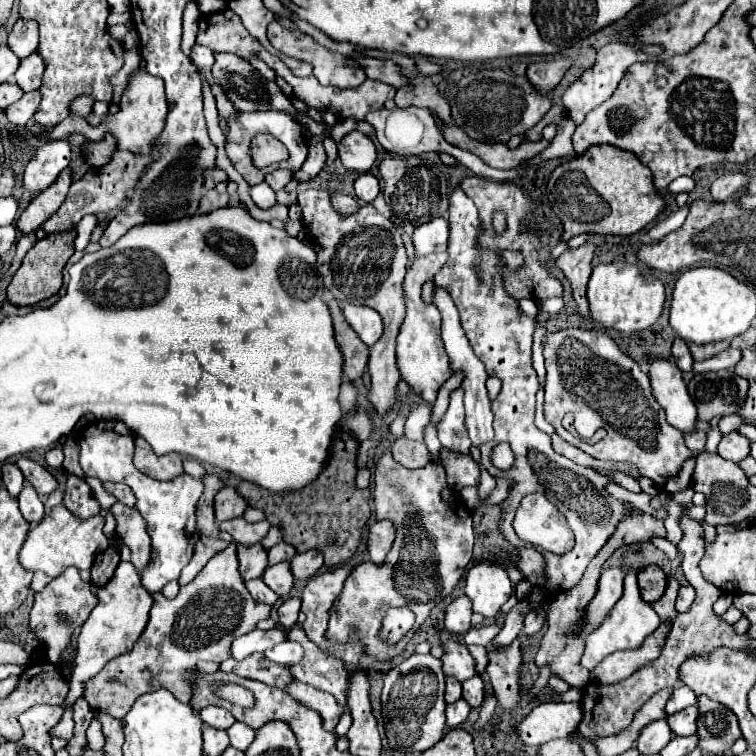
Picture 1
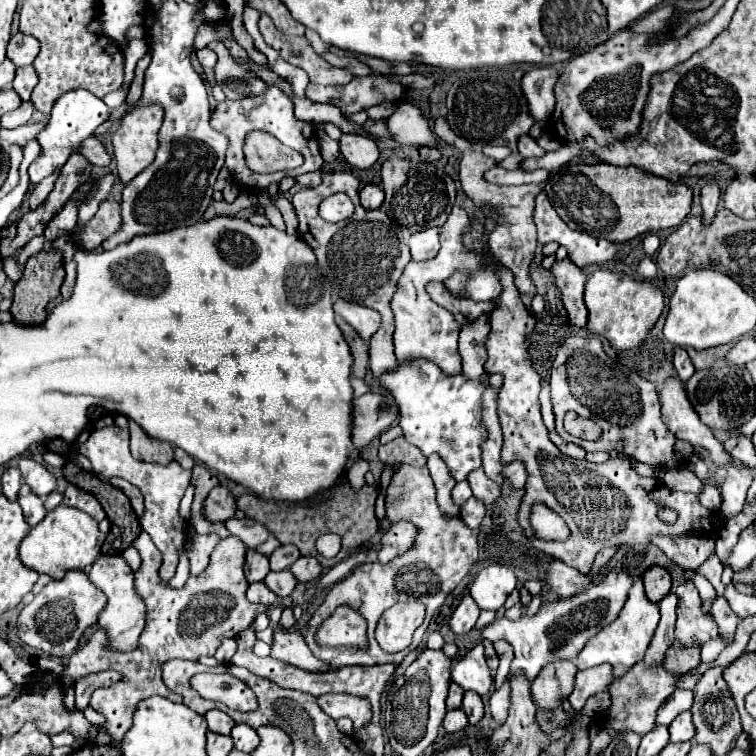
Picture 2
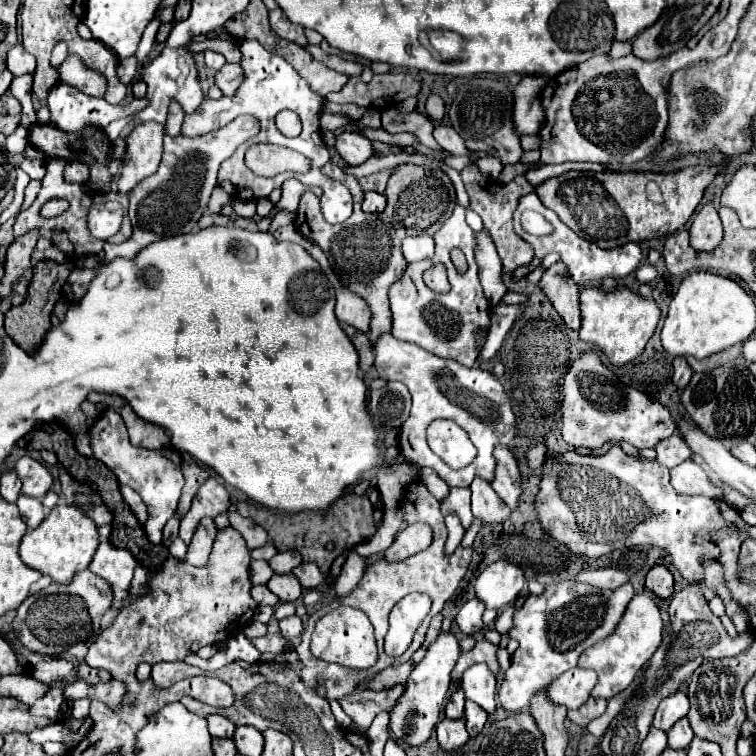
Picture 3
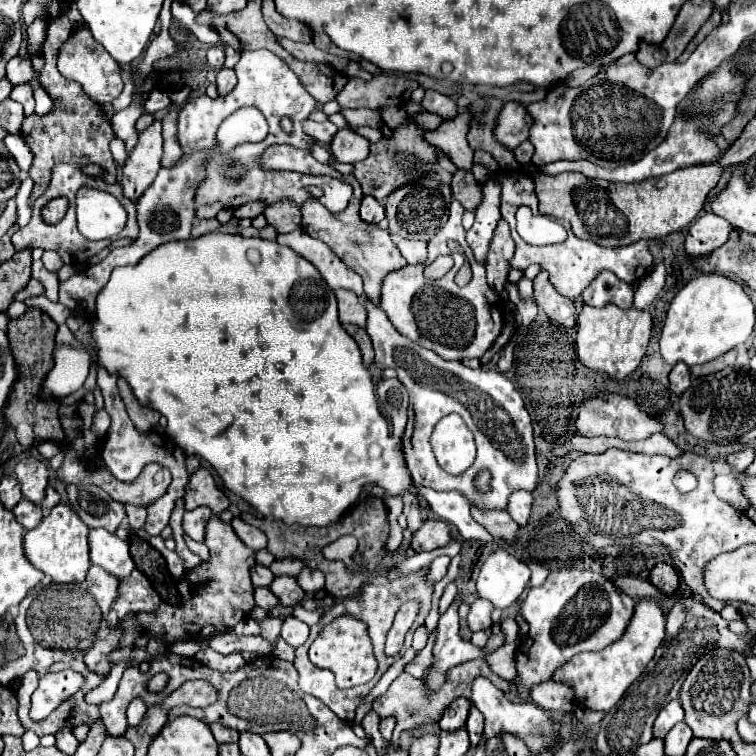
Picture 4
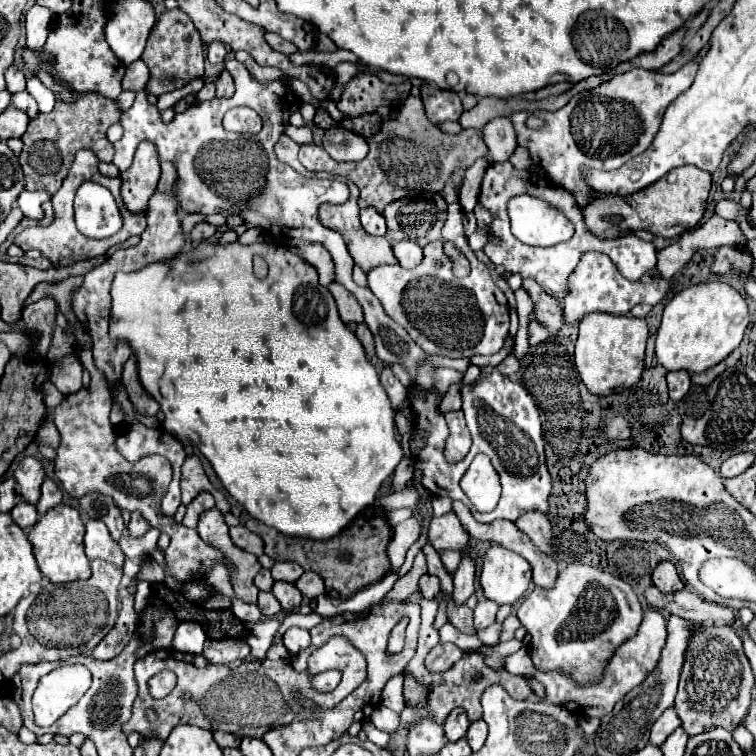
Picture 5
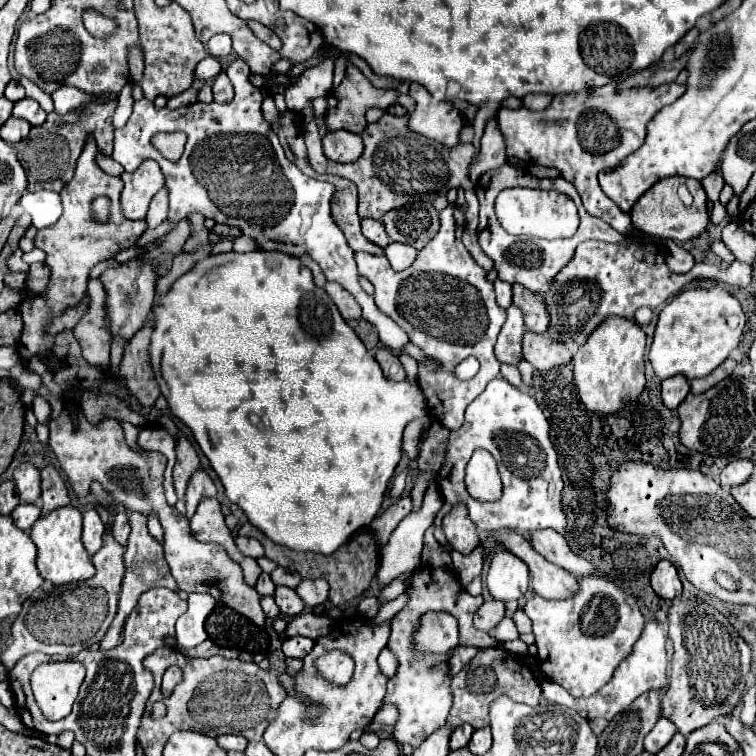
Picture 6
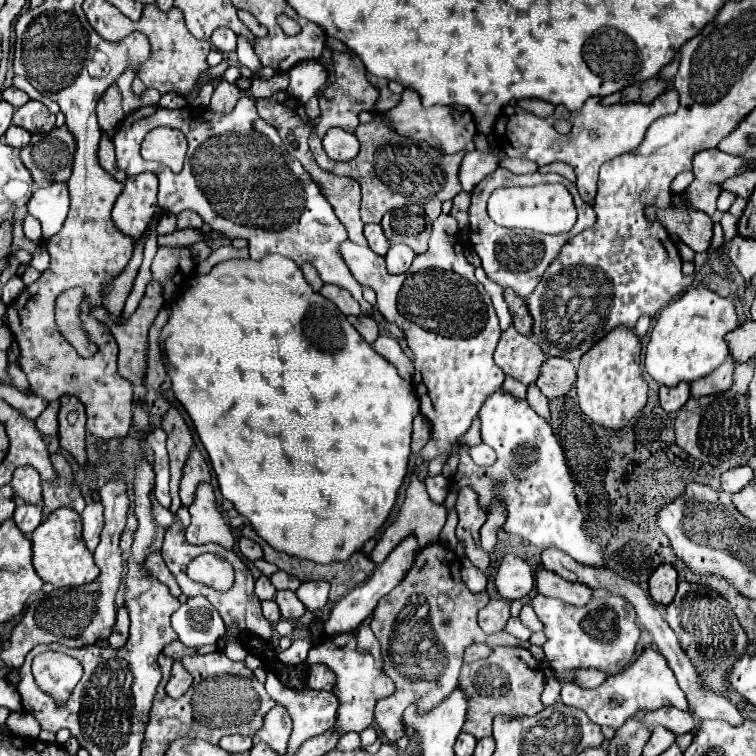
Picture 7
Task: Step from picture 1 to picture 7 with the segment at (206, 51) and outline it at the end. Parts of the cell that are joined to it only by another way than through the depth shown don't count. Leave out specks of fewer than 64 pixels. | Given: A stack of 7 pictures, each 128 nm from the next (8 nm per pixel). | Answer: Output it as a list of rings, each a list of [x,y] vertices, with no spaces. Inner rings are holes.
[[[216,28],[216,32],[210,36],[210,42],[220,52],[236,50],[236,34],[230,28]]]

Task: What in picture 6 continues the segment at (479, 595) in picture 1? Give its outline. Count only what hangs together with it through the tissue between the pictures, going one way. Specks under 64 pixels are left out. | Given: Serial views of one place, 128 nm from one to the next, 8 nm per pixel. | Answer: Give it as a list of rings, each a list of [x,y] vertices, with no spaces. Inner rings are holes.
[[[498,550],[490,562],[488,570],[488,590],[496,600],[508,602],[518,600],[526,594],[530,580],[530,570],[517,556],[508,550]],[[526,584],[526,586],[514,586]]]

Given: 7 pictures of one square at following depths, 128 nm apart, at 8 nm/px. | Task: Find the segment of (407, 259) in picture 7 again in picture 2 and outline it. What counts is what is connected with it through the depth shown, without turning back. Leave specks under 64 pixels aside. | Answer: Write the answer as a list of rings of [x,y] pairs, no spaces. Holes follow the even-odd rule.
[[[428,228],[424,232],[416,232],[410,236],[410,254],[412,260],[428,260],[438,252],[438,228]]]

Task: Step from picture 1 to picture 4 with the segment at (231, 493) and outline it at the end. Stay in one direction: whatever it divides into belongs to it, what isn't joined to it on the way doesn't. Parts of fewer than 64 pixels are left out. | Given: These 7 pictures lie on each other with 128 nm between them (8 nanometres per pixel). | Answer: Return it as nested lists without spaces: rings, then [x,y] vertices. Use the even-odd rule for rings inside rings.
[[[200,466],[196,472],[190,474],[184,504],[186,510],[194,510],[196,506],[208,506],[212,514],[222,514],[230,506],[228,498],[216,488],[212,474],[204,466]],[[184,536],[184,540],[186,540],[187,547],[190,548],[194,554],[198,554],[202,560],[206,560],[206,562],[208,562],[210,554],[206,545],[190,540],[188,536]]]

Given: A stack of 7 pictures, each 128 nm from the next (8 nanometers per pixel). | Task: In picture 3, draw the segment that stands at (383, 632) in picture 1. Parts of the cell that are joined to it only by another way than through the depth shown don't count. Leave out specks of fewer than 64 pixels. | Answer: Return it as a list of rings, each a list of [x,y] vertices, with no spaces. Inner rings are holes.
[[[408,594],[390,612],[390,630],[384,639],[384,651],[398,657],[412,642],[418,624],[430,612],[430,598],[426,594]]]

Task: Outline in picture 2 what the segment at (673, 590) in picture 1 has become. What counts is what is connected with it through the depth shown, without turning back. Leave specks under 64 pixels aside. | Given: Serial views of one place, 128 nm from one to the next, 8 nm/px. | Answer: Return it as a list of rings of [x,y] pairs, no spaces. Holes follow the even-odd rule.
[[[670,592],[668,596],[664,596],[658,606],[660,606],[660,621],[655,630],[652,642],[646,650],[646,656],[620,680],[616,680],[610,686],[610,696],[612,696],[612,704],[610,704],[610,712],[608,712],[608,730],[616,732],[622,728],[630,728],[636,734],[644,736],[652,730],[654,720],[656,720],[656,710],[660,708],[660,704],[678,688],[678,680],[683,675],[674,675],[672,672],[664,672],[664,668],[660,668],[662,660],[664,660],[664,652],[672,646],[672,634],[674,634],[674,622],[676,622],[676,594]]]

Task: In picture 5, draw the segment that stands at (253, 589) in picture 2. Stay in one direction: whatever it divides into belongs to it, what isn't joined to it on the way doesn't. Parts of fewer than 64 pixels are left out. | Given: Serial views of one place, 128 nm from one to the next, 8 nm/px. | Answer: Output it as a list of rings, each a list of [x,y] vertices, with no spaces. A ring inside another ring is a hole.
[[[260,592],[256,604],[258,604],[262,616],[268,616],[268,618],[276,616],[276,614],[282,610],[282,608],[280,608],[280,602],[276,600],[276,596],[274,596],[272,592]]]

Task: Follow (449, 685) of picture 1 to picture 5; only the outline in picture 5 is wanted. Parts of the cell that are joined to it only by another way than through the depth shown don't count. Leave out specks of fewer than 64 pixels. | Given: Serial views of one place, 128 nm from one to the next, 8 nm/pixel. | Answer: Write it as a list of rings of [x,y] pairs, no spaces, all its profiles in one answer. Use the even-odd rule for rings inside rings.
[[[456,708],[456,710],[446,718],[446,724],[444,724],[444,732],[446,732],[448,742],[456,742],[456,740],[464,738],[468,726],[470,726],[470,722],[468,722],[466,712],[460,710],[460,708]]]

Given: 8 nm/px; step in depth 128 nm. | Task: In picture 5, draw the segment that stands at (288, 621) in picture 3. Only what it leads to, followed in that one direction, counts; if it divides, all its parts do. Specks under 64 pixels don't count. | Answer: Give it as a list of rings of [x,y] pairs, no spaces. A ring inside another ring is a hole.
[[[290,628],[284,634],[284,646],[288,648],[290,654],[298,654],[300,650],[304,650],[310,644],[310,632],[302,630],[302,628]]]

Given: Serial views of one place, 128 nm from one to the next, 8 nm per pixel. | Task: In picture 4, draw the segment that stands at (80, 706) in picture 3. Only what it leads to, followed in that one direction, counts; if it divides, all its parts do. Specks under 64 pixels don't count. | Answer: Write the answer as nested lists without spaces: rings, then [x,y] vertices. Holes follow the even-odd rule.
[[[124,659],[116,664],[117,666],[112,667],[104,682],[86,694],[85,701],[89,704],[99,705],[102,702],[111,700],[129,663],[128,659]]]

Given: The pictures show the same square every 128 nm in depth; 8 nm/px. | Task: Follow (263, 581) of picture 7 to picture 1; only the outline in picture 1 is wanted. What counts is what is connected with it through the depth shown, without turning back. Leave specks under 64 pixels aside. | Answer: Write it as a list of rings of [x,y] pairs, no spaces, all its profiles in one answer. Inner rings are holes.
[[[238,544],[238,560],[240,560],[240,574],[244,580],[262,578],[264,570],[268,568],[268,556],[262,544],[252,546]]]

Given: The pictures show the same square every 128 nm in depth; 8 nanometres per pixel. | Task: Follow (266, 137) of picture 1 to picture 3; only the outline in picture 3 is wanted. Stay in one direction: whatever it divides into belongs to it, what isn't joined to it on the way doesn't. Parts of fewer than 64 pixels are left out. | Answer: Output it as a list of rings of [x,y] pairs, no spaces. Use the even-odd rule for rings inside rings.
[[[256,144],[246,150],[246,166],[258,176],[276,176],[282,172],[302,174],[310,170],[310,160],[284,146]]]

